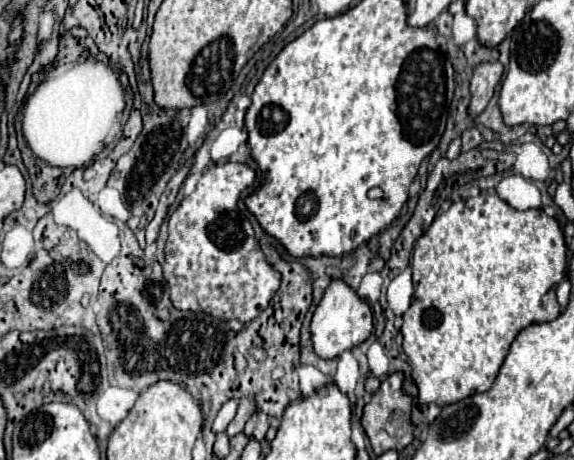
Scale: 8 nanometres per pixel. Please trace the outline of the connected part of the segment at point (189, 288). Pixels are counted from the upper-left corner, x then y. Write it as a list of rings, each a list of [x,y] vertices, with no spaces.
[[[214,164],[202,174],[196,190],[170,216],[164,278],[170,286],[172,304],[178,310],[200,310],[220,320],[236,318],[250,322],[276,294],[280,274],[268,266],[256,246],[250,222],[236,208],[240,192],[254,178],[254,170],[246,164]]]

